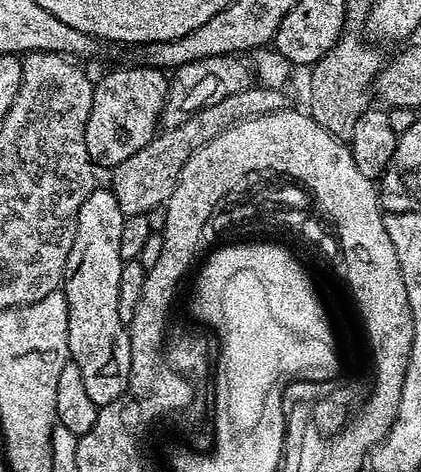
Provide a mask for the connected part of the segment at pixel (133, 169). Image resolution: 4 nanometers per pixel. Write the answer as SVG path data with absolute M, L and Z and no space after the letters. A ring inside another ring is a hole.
M253 84L242 92L234 92L234 96L226 96L226 100L203 106L198 113L190 116L190 120L186 120L186 124L178 128L161 129L156 137L148 141L146 148L138 148L138 152L134 152L130 160L122 160L122 164L118 164L111 171L110 189L118 200L118 208L122 208L122 212L127 216L147 214L150 208L165 205L178 184L178 176L186 160L190 160L194 151L202 144L214 140L214 136L226 132L226 128L234 124L285 109L284 96L284 90Z

